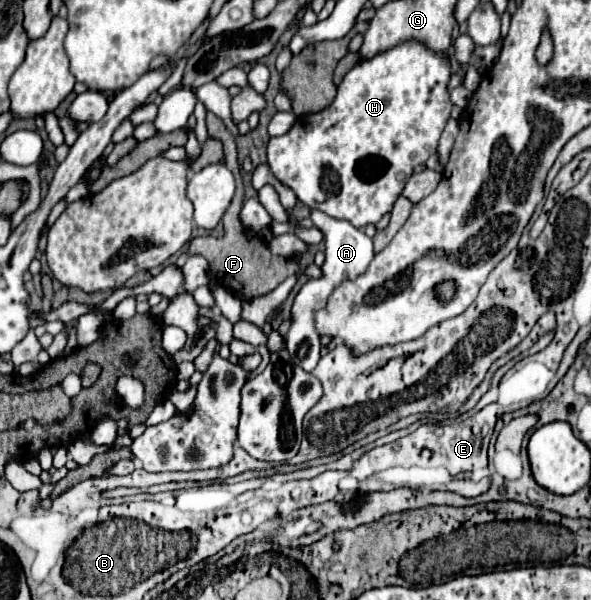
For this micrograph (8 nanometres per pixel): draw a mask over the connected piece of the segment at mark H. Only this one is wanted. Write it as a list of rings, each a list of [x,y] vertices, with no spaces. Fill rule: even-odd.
[[[406,41],[370,61],[360,61],[342,79],[336,99],[326,109],[298,117],[286,135],[270,139],[268,165],[274,177],[286,183],[310,209],[320,209],[334,219],[346,219],[360,229],[368,223],[378,223],[384,213],[392,211],[412,169],[436,153],[440,133],[452,109],[446,91],[448,81],[450,63],[416,41]]]

